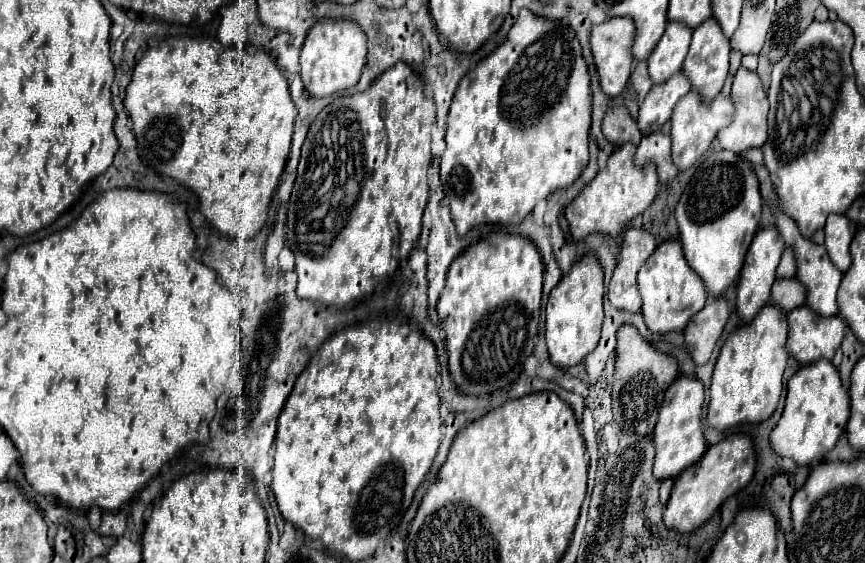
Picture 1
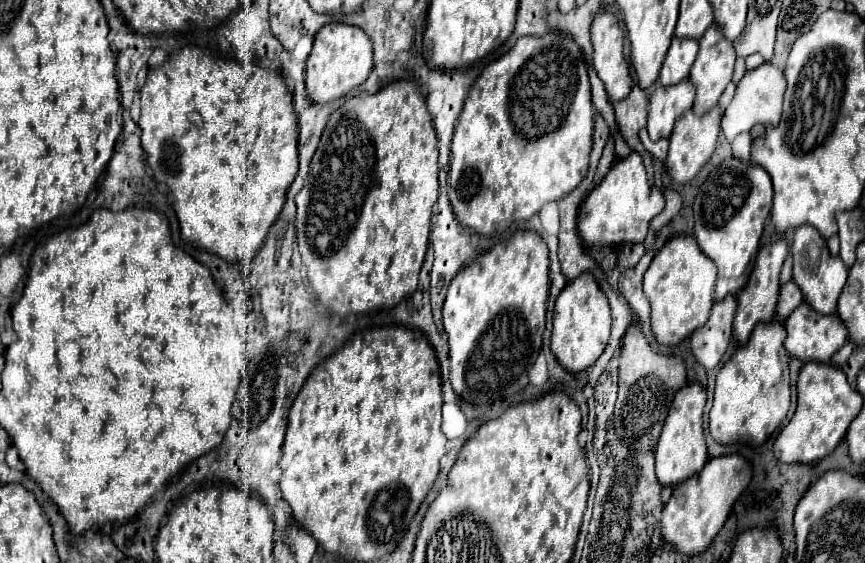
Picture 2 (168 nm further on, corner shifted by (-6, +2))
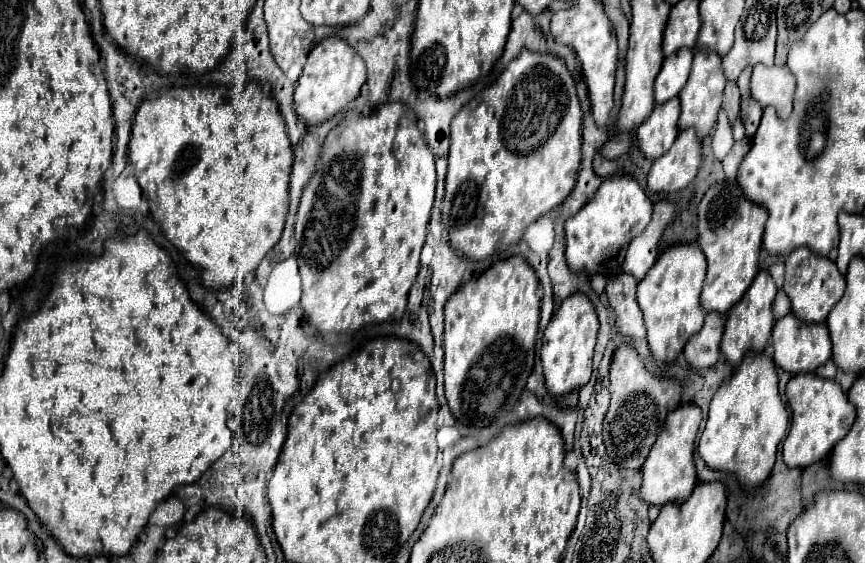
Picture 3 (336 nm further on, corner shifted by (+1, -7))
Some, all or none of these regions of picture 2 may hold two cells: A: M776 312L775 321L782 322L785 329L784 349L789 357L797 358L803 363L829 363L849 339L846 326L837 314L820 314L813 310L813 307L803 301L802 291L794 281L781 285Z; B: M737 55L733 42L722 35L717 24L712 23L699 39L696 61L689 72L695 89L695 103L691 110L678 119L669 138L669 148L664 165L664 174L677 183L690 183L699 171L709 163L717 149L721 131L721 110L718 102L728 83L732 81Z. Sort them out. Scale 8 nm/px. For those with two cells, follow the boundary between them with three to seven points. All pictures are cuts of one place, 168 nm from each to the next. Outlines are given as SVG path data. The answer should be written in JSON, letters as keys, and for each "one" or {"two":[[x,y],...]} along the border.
{"A":{"two":[[802,300],[792,311],[782,322]]},"B":{"two":[[717,105],[714,105],[701,115],[691,110]]}}

